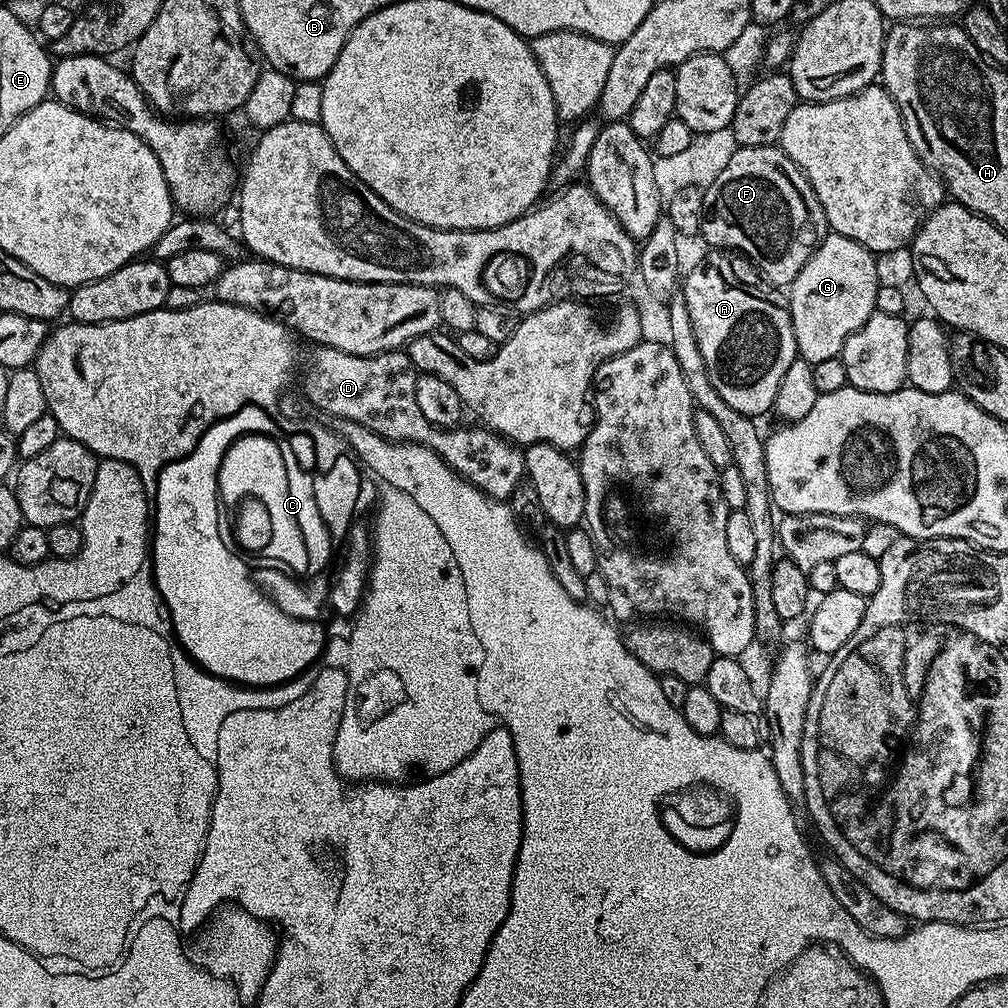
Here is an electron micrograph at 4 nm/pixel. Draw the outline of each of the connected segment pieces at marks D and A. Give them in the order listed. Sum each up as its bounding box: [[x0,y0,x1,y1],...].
[[304,346,525,501],[682,250,798,418]]

